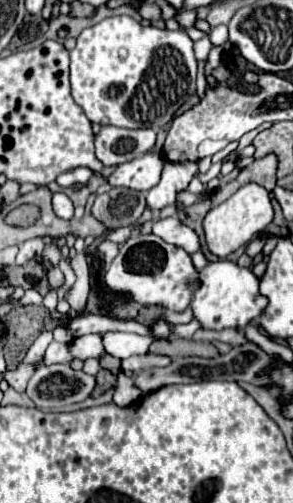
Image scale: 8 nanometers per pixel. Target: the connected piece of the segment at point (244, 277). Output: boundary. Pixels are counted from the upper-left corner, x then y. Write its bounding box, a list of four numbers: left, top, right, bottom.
[191,260,267,330]

